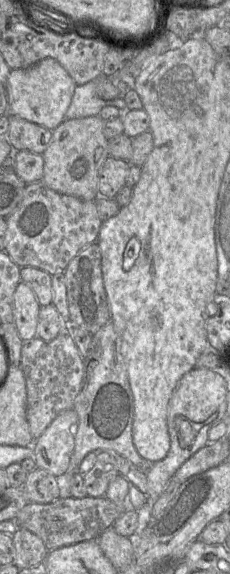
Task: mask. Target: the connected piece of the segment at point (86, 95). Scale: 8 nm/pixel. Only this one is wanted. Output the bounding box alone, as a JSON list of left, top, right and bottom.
[65,80,127,119]

